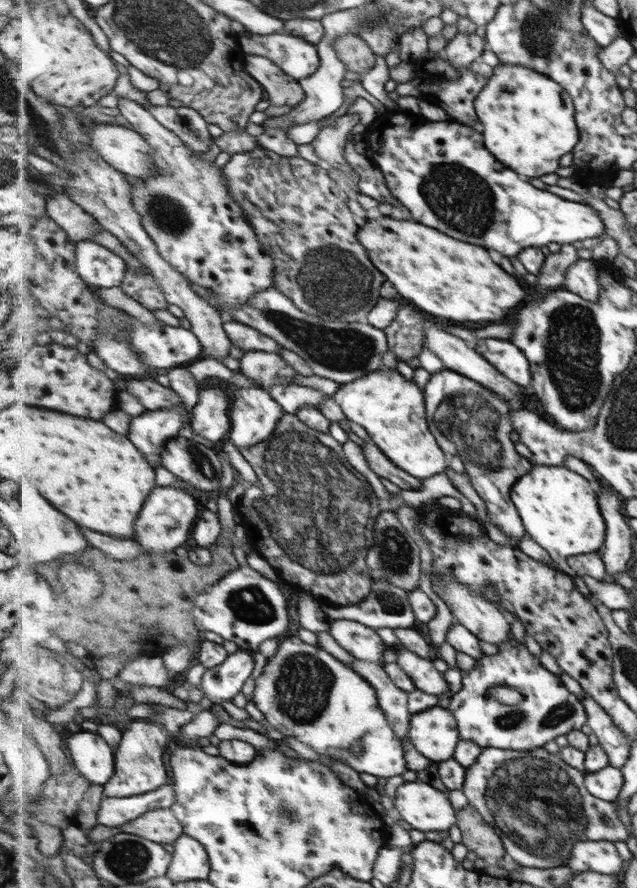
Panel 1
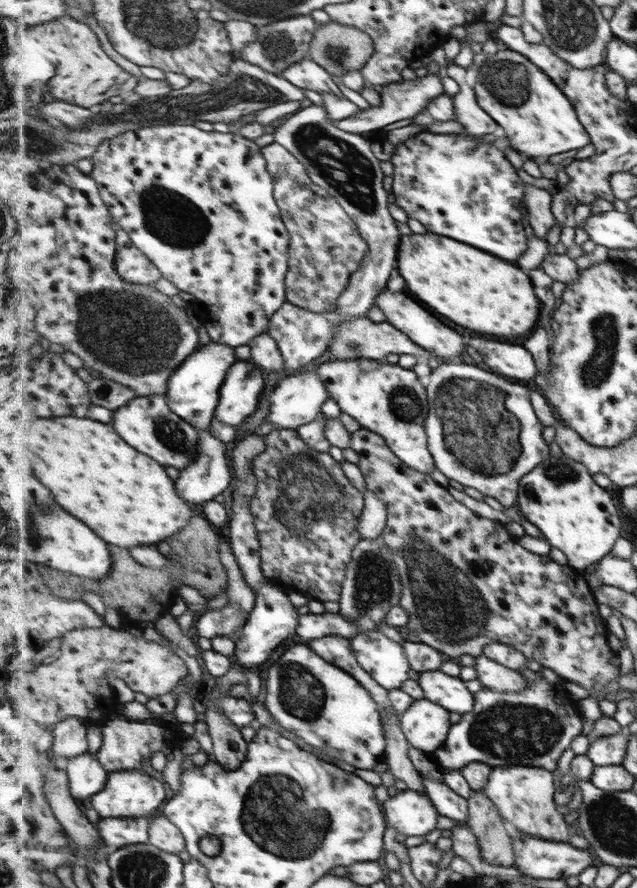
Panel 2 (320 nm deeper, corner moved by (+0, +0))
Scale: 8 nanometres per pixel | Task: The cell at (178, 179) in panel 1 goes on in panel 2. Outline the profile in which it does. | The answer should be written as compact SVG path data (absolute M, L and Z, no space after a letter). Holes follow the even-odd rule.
M196 123L171 124L166 126L151 126L139 128L135 131L121 133L112 139L105 139L95 151L87 164L91 176L97 181L100 193L105 204L112 211L113 218L120 228L129 235L131 244L142 250L158 267L164 278L169 280L178 289L190 293L194 300L205 302L209 306L221 308L221 324L209 324L205 326L211 340L221 344L239 346L248 345L256 336L268 330L272 322L272 316L288 302L288 290L286 288L286 275L289 268L289 232L283 224L281 210L275 202L274 178L268 171L267 160L261 146L257 146L253 140L242 137L237 132L206 132L199 129Z

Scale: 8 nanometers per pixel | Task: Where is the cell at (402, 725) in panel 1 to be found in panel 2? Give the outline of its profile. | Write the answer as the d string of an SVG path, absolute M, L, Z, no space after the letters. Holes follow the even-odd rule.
M424 776L422 779L426 788L425 794L436 805L436 809L441 815L461 823L467 822L469 816L468 798L463 798L444 782L433 782Z

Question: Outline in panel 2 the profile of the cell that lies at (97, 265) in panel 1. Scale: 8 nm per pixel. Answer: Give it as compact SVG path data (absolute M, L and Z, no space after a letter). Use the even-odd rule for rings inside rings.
M133 244L119 248L116 268L126 281L137 284L153 285L162 276L159 267Z

